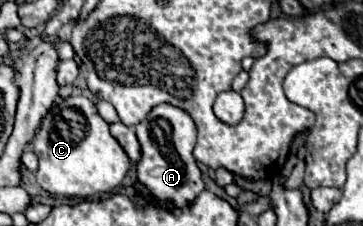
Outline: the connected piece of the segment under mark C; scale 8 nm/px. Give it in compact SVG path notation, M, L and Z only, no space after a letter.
M84 95L56 99L34 137L34 153L40 161L36 179L42 189L60 197L90 197L112 191L132 167L126 151L110 135L108 123L98 115L96 103Z

